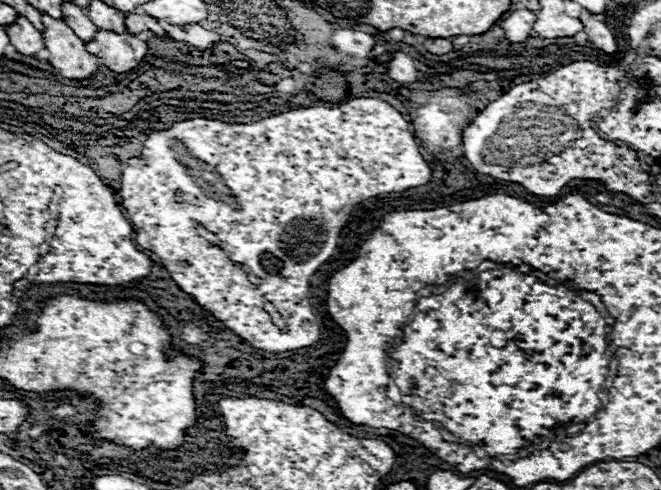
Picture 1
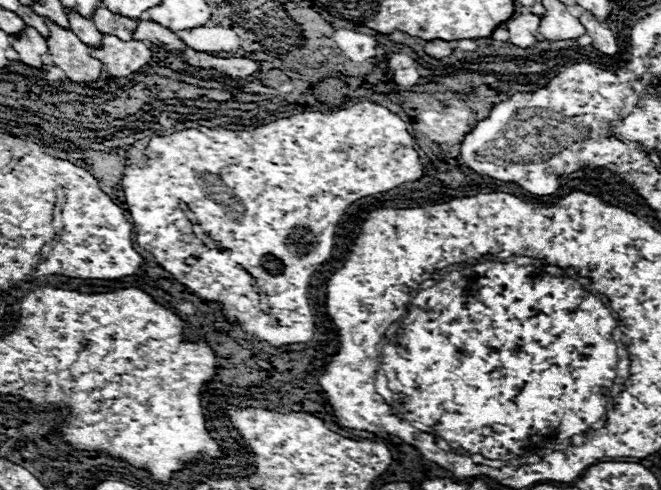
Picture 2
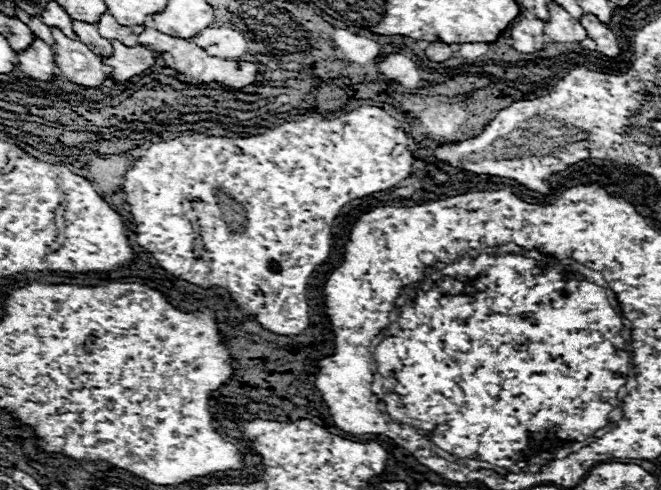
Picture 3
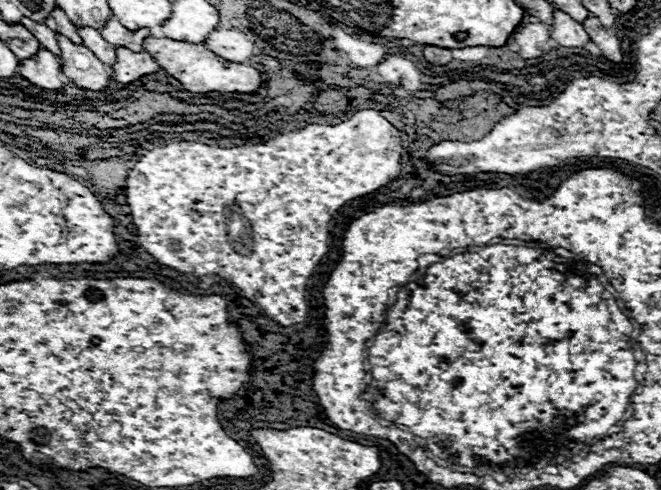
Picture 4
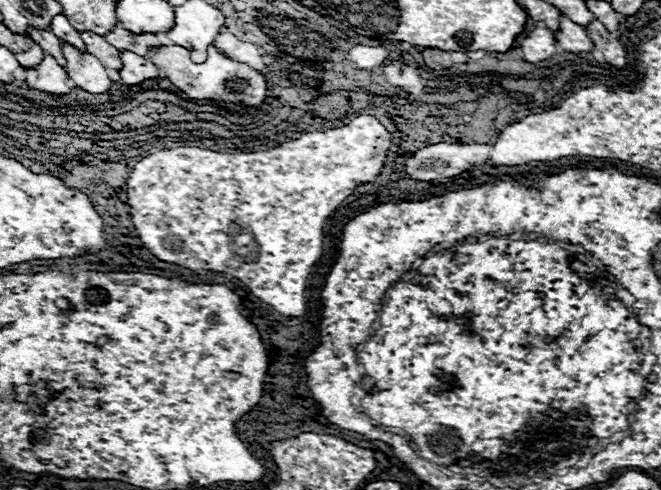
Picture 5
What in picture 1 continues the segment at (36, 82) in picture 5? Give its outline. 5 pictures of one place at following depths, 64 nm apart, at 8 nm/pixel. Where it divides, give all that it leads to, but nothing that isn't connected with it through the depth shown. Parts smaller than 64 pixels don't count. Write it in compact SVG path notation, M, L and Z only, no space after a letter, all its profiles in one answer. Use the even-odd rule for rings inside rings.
M18 18L18 22L10 28L6 28L10 34L10 44L24 56L36 56L40 50L44 50L44 38L42 32L38 32L26 18Z

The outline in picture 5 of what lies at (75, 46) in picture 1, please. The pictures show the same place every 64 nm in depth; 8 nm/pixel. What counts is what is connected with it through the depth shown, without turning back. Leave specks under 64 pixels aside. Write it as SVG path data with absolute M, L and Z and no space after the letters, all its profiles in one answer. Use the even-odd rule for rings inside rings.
M62 42L64 58L66 58L66 74L74 80L74 84L90 94L104 94L110 90L112 80L106 74L106 68L88 52L78 52L74 46Z

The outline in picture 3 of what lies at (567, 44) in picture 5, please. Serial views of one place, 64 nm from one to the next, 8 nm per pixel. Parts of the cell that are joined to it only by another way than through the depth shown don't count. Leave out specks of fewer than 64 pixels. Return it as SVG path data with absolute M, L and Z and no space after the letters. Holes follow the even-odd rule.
M548 4L550 20L544 24L546 36L554 42L582 42L586 38L586 30L582 28L580 20L572 18L562 6L558 4Z

